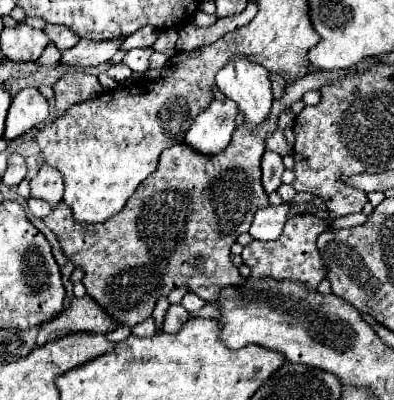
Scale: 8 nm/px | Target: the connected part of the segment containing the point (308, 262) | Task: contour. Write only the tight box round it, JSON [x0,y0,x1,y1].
[241,214,329,290]

